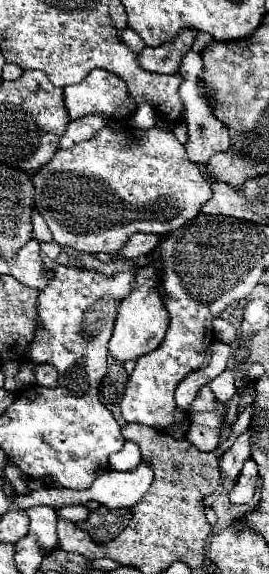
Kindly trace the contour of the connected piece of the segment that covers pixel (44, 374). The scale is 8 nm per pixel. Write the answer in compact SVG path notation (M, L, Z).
M38 365L36 367L36 383L42 387L56 387L58 373L52 365Z

